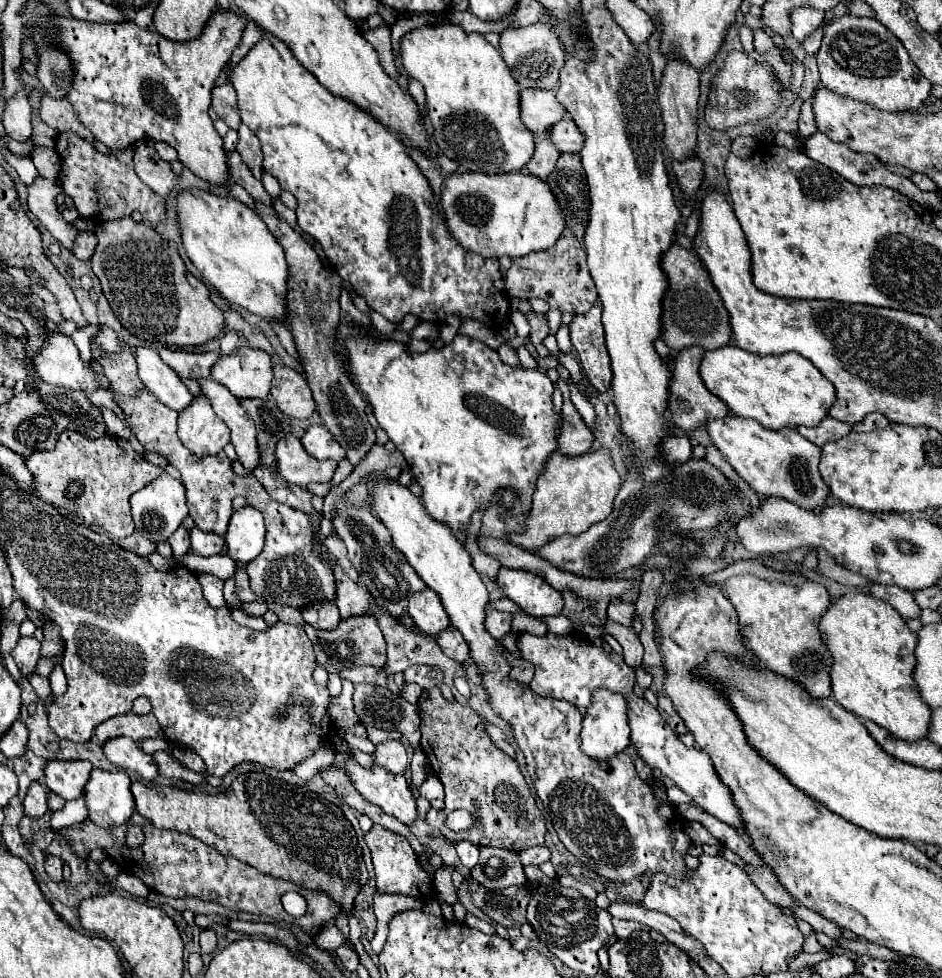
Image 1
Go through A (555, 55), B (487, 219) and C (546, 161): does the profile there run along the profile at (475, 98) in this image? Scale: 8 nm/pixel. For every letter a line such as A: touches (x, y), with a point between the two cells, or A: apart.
A: touches (509, 68)
B: touches (491, 173)
C: touches (532, 154)

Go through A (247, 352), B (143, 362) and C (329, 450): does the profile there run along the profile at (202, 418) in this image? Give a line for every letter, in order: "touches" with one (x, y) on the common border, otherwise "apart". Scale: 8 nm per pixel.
A: apart
B: touches (186, 406)
C: apart

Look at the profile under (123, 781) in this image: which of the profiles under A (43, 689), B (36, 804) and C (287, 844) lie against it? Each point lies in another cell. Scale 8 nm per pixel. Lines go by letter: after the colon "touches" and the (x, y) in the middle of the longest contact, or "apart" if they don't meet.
A: apart
B: apart
C: touches (132, 794)

